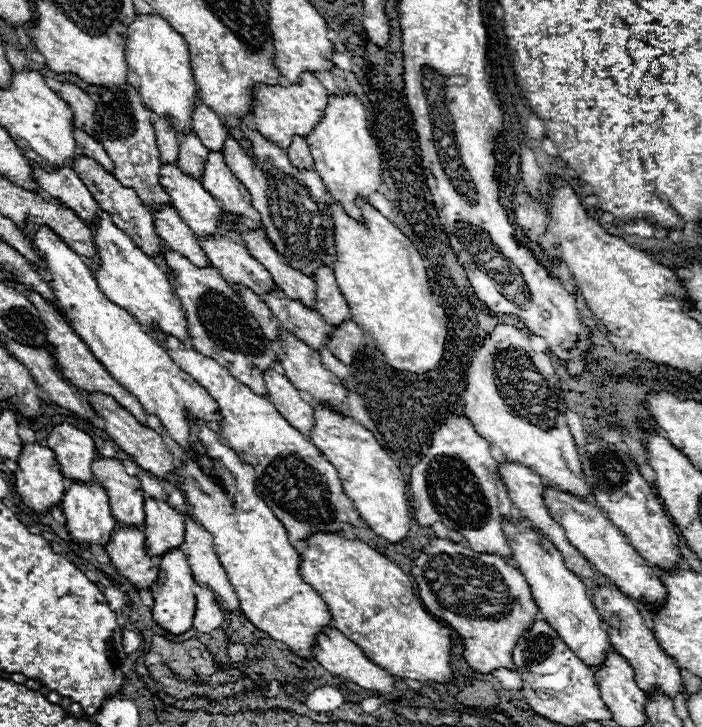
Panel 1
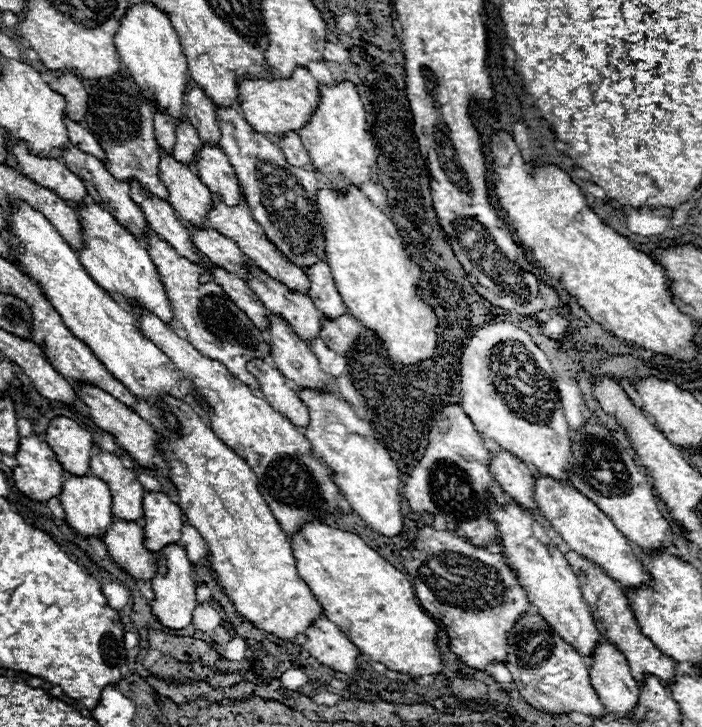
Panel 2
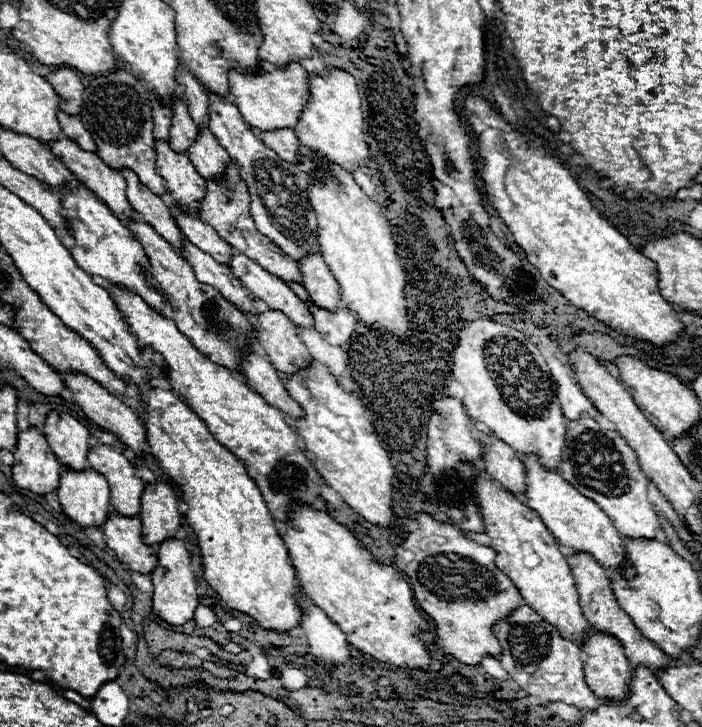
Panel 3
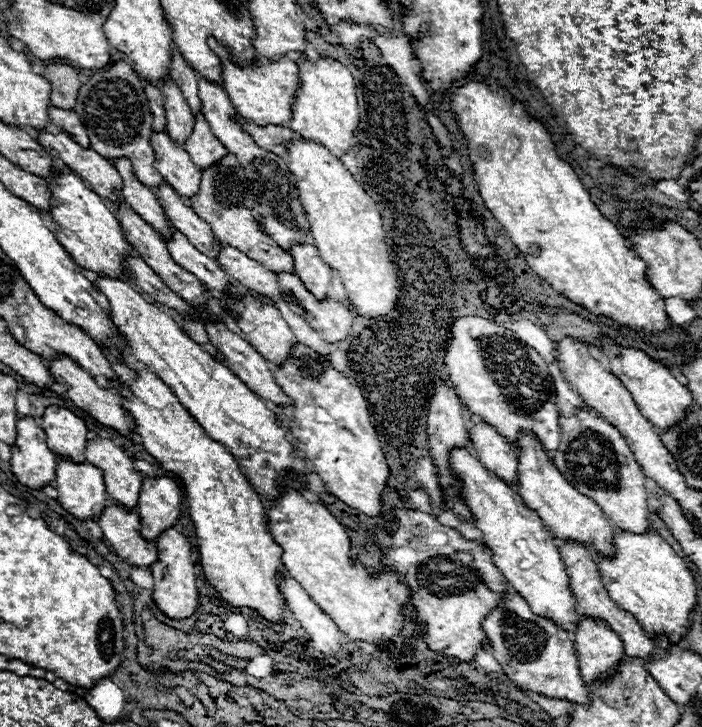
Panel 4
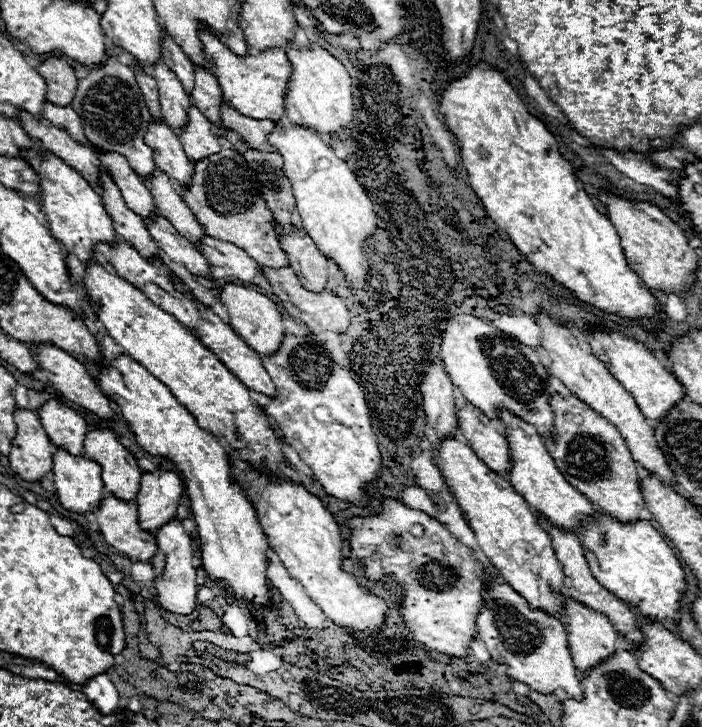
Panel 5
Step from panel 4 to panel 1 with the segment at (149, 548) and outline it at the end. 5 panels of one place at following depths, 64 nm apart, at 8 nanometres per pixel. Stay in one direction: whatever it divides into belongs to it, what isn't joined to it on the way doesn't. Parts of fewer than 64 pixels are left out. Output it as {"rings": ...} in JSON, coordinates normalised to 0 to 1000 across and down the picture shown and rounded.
{"rings":[[[165,724],[148,754],[157,762],[157,773],[194,809],[214,809],[225,795],[225,781],[205,757],[202,729],[191,724]]]}

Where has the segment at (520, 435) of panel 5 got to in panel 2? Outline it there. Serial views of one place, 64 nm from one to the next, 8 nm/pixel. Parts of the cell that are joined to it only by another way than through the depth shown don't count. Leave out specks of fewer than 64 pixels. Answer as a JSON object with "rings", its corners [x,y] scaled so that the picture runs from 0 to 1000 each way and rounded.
{"rings":[[[764,652],[764,680],[761,691],[775,713],[781,713],[786,729],[798,737],[798,743],[806,748],[809,757],[823,759],[826,765],[849,773],[863,790],[869,790],[875,798],[880,798],[889,809],[909,806],[915,801],[923,801],[926,792],[917,787],[915,773],[900,759],[895,740],[886,737],[886,732],[872,721],[872,715],[832,680],[826,680],[821,671],[801,666],[795,660],[786,660],[783,655]]]}

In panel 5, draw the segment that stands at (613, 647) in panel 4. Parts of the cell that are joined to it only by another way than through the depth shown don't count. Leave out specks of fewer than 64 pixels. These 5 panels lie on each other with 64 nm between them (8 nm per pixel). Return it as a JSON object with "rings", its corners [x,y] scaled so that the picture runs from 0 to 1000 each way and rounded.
{"rings":[[[818,823],[803,825],[803,839],[801,839],[798,853],[809,872],[809,891],[812,891],[812,900],[815,900],[815,908],[823,924],[838,922],[843,913],[852,913],[855,908],[866,905],[866,900],[872,900],[880,891],[880,869],[872,864],[869,853],[846,842],[843,836],[835,836],[829,828]]]}

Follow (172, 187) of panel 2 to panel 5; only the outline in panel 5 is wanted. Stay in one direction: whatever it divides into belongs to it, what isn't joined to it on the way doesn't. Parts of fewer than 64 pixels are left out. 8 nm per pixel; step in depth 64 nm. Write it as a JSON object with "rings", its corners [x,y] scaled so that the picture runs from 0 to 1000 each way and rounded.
{"rings":[[[214,165],[205,195],[217,204],[222,231],[236,237],[245,250],[256,250],[262,256],[276,234],[274,234],[271,217],[259,206],[245,176],[234,165],[228,168]]]}

